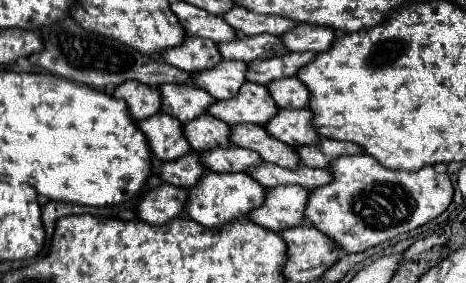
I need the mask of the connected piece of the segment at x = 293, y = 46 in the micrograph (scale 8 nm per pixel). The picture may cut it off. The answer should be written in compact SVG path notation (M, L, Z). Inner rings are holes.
M296 24L292 30L280 36L282 44L290 52L326 52L334 42L334 30L324 26L310 26L310 24Z

